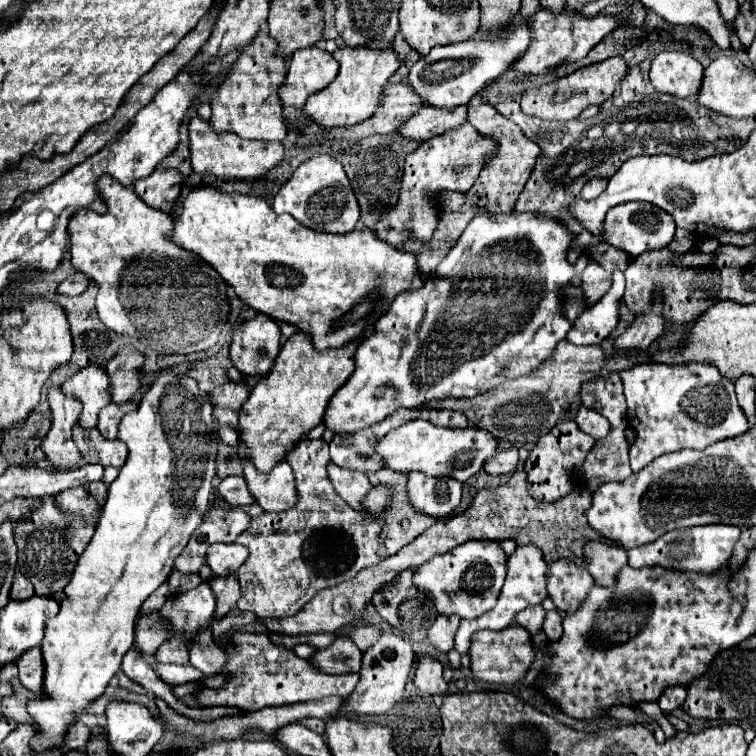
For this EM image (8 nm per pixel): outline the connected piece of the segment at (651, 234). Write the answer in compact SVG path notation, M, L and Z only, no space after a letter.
M636 201L636 203L620 203L612 211L608 211L606 219L604 219L604 229L602 229L600 237L596 237L596 239L602 239L600 243L608 243L612 247L618 247L618 249L630 253L632 257L638 257L644 251L668 247L674 237L674 231L676 231L676 225L674 225L672 215L668 215L664 209L660 209L652 203Z

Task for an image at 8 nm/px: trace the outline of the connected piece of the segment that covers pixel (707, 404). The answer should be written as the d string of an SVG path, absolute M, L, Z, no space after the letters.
M644 363L622 371L620 379L628 401L626 419L636 431L636 443L630 447L632 471L644 469L664 453L704 449L750 429L748 419L736 401L734 383L720 377L720 371L714 365Z

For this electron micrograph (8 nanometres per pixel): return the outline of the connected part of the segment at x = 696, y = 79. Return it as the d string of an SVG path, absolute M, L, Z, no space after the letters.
M658 53L650 67L650 81L656 91L676 97L692 97L702 83L704 67L686 53Z

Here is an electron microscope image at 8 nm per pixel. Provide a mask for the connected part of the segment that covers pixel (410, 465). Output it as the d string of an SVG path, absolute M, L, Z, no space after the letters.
M414 419L398 429L392 429L378 445L376 451L386 461L386 467L396 471L424 471L426 475L448 475L466 481L476 475L484 463L500 451L498 439L482 427L468 425L464 429L444 429L424 419Z

